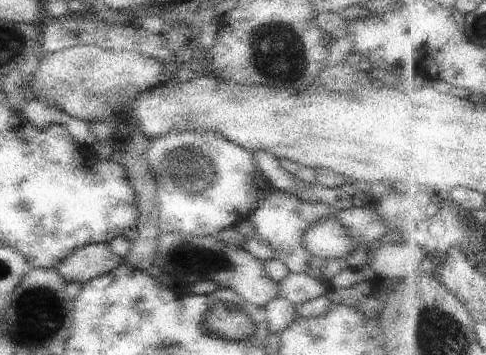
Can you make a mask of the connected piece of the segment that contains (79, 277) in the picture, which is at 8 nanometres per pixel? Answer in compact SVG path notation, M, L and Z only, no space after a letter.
M94 242L73 251L58 263L56 269L67 282L85 284L98 276L112 273L124 262L125 259L114 253L109 243Z

